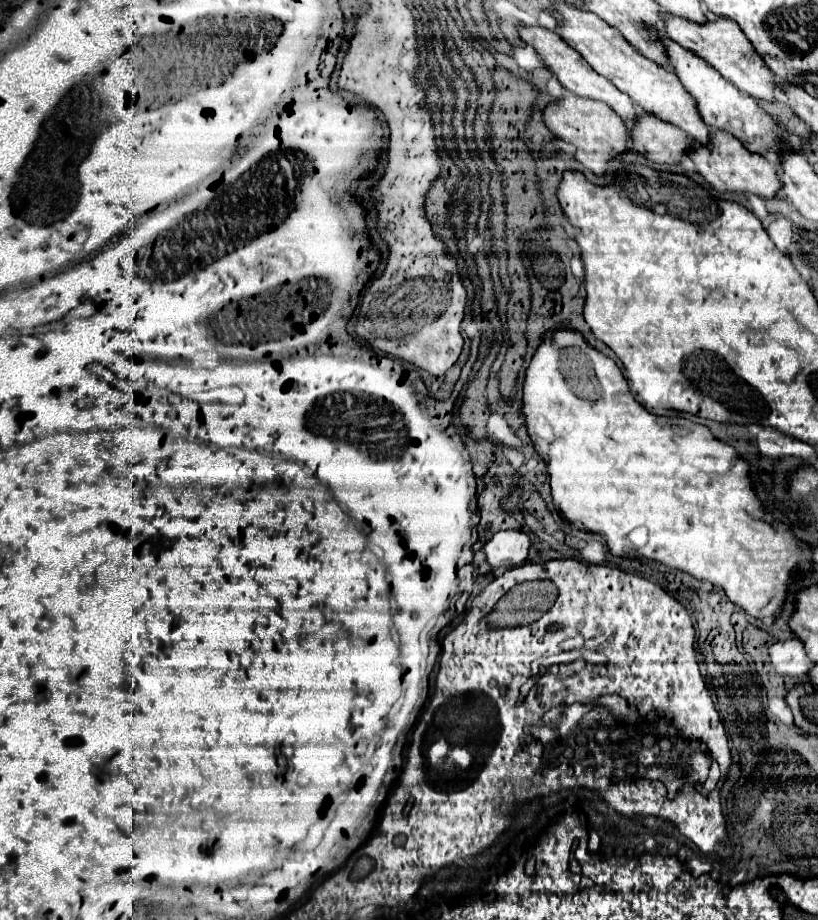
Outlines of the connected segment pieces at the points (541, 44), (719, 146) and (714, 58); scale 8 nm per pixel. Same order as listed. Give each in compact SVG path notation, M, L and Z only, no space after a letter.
M521 25L521 27L519 27L519 37L521 37L523 43L531 45L531 47L539 53L539 57L543 59L543 63L547 65L547 69L559 79L561 87L565 87L567 91L571 91L571 93L575 93L575 95L581 95L581 97L589 97L589 99L597 99L597 101L607 103L619 117L623 117L623 119L627 119L627 121L629 121L629 119L631 119L631 121L635 119L637 111L635 111L635 107L633 107L633 101L631 101L625 93L621 93L611 81L607 81L605 77L601 77L599 73L595 73L593 67L591 67L587 61L583 61L583 57L579 57L577 51L573 51L567 43L563 43L563 39L561 39L557 33L553 33L553 31L549 31L549 29L543 29L543 27Z
M711 129L711 141L707 145L695 143L695 153L691 153L691 161L695 163L699 175L711 183L711 187L719 193L723 191L735 191L735 193L753 193L759 197L775 197L781 189L781 181L777 177L775 165L771 165L765 157L759 157L757 153L751 153L749 149L743 149L743 143L735 141L731 133L719 133L719 129Z
M663 11L663 25L665 25L667 37L671 37L681 47L685 47L685 49L693 51L695 55L699 55L701 59L705 59L711 67L715 67L727 81L731 81L743 93L747 93L755 99L765 99L765 101L775 99L775 95L779 91L775 77L765 69L763 59L755 53L753 45L747 41L747 37L739 29L739 25L735 25L735 21L731 21L729 17L715 15L713 19L707 19L703 25L699 25L697 21L687 21L685 17L675 17L675 15Z

